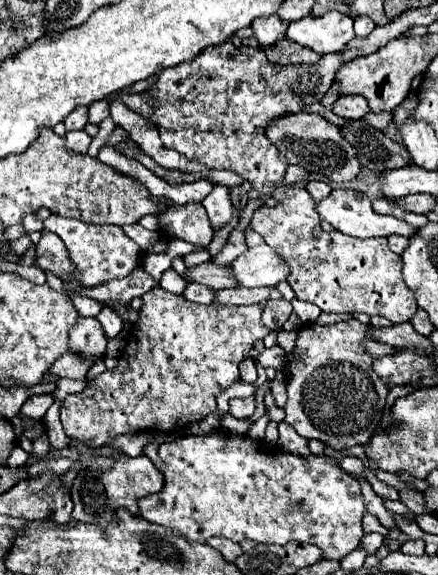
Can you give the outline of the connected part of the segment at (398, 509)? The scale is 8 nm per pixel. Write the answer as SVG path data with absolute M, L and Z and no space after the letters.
M382 499L384 501L384 507L388 511L392 511L394 515L402 515L402 517L408 517L408 519L414 519L414 513L408 511L408 507L402 503L402 501L390 501L390 499Z

